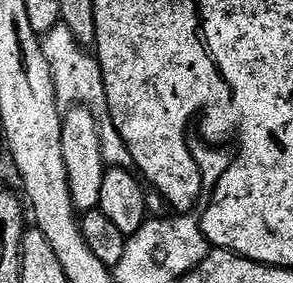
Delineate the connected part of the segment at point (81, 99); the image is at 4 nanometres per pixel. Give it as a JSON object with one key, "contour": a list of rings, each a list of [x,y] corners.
{"contour":[[[59,22],[48,35],[42,36],[41,42],[45,61],[49,61],[49,69],[53,73],[55,96],[60,108],[71,109],[78,105],[91,111],[99,123],[104,164],[108,168],[130,168],[132,166],[131,154],[127,146],[123,144],[123,138],[119,136],[119,131],[113,125],[109,115],[103,70],[98,58],[94,54],[88,53],[77,41],[77,37],[73,37],[73,33],[69,33],[69,29],[62,22]]]}

